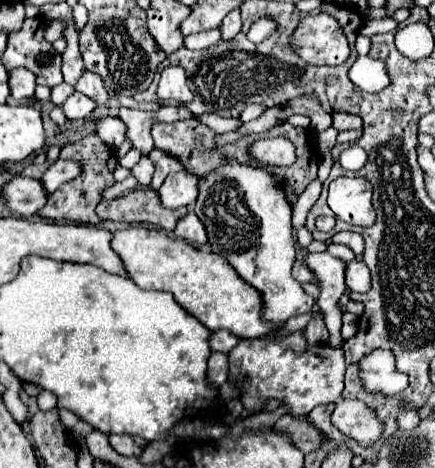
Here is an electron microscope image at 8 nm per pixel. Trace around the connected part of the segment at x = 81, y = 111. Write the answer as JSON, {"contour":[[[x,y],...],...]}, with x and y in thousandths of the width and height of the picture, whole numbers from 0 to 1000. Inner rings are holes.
{"contour":[[[170,194],[147,220],[143,220],[143,237],[152,254],[202,254],[207,241],[221,233],[216,216],[207,216],[207,207],[193,207],[189,199]]]}

